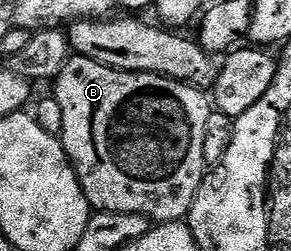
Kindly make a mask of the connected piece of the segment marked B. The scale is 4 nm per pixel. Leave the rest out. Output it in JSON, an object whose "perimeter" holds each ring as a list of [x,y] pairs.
{"perimeter":[[[77,55],[71,56],[66,66],[58,72],[57,77],[53,78],[53,85],[52,98],[60,105],[63,115],[60,140],[66,152],[66,158],[70,160],[70,166],[78,177],[78,182],[88,199],[91,210],[99,213],[135,213],[136,215],[144,215],[151,223],[178,223],[189,218],[192,203],[196,199],[202,186],[202,180],[206,178],[208,172],[208,166],[204,159],[204,127],[208,124],[212,101],[207,94],[206,97],[202,94],[205,92],[201,88],[185,85],[170,77],[161,77],[155,73],[125,73],[122,69],[113,69],[87,57]]]}

